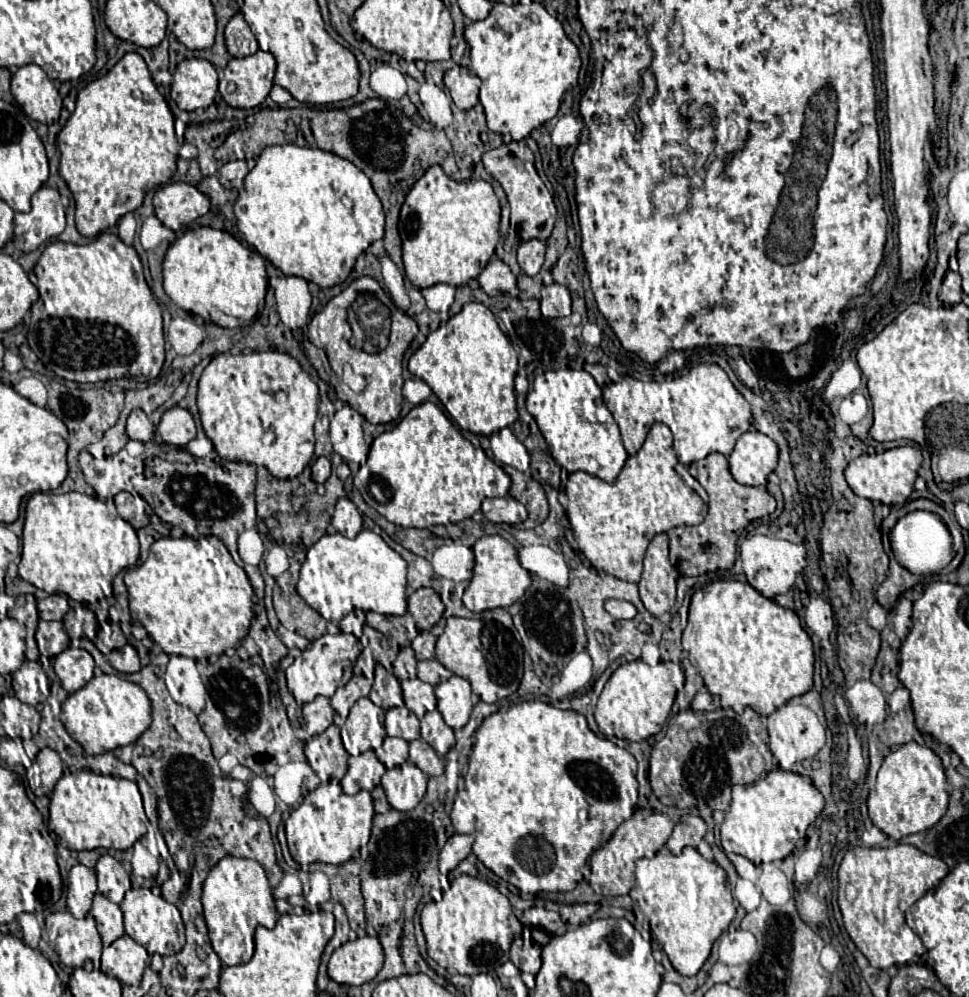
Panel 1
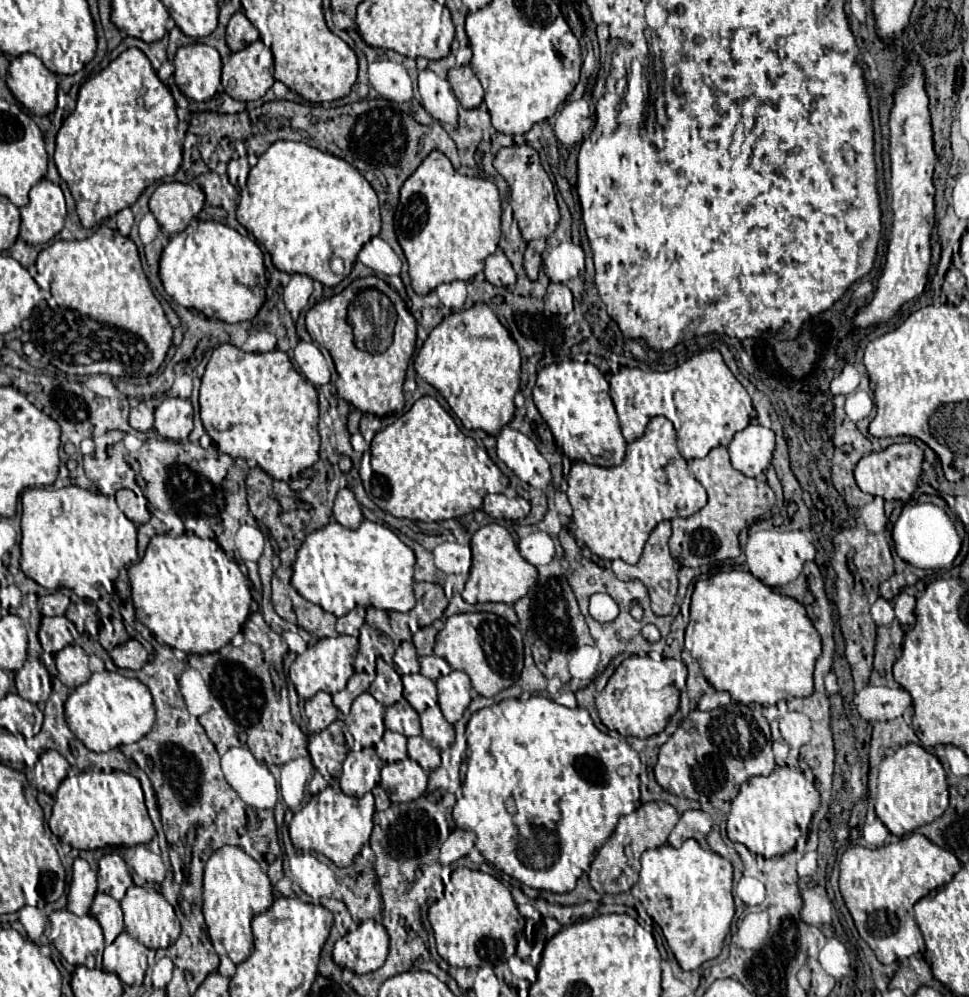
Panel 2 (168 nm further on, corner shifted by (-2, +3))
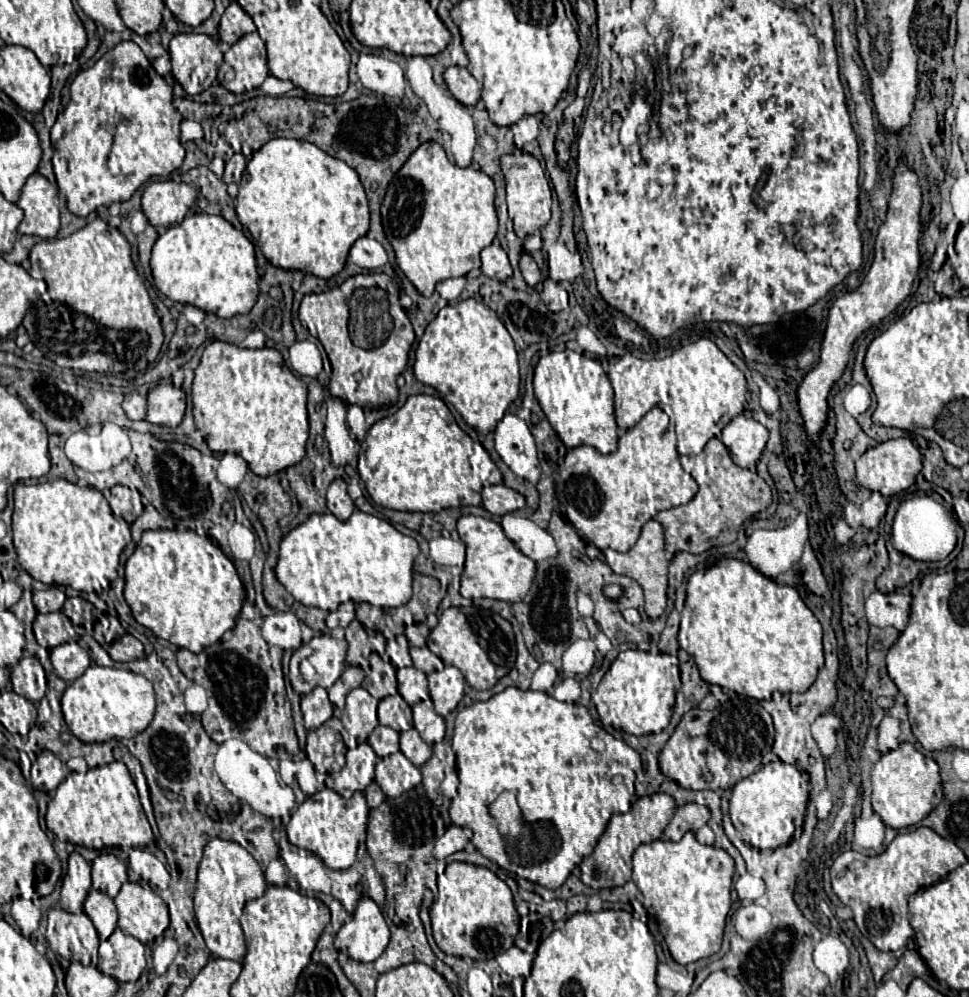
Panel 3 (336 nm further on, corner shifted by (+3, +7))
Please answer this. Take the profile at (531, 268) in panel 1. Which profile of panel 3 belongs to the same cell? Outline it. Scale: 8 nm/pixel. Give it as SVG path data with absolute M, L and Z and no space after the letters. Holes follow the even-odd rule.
M524 253L520 257L520 271L522 271L522 275L524 275L524 279L526 279L526 283L530 287L538 285L538 281L540 281L540 269L538 269L536 261L528 253Z

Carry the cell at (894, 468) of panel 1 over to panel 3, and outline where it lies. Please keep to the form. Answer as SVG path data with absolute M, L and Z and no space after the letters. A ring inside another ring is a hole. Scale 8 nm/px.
M888 439L884 443L878 443L876 447L870 447L856 461L856 481L870 491L878 491L884 497L892 497L906 491L914 483L920 469L922 469L922 455L910 439Z

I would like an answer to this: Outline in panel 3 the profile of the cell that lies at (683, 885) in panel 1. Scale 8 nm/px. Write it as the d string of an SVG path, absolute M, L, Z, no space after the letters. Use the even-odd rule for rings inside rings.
M686 833L678 843L674 841L652 841L646 845L640 845L634 851L634 873L632 881L642 891L644 899L650 905L650 913L656 917L660 933L664 935L664 941L674 957L676 963L688 965L698 959L714 955L722 945L722 933L724 933L724 921L730 911L732 899L730 899L730 885L732 885L732 873L734 873L734 859L718 847L700 845L694 837L694 833Z

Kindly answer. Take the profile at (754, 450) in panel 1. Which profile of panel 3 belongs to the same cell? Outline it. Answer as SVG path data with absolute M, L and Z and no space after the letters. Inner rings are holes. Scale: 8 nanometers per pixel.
M746 415L734 417L722 429L722 443L730 451L730 457L734 459L736 465L746 469L756 467L756 461L760 459L766 441L768 441L768 429Z

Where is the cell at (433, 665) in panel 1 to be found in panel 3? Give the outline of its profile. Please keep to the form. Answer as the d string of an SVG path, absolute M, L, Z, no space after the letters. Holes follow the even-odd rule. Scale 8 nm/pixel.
M412 647L410 649L410 655L412 655L412 661L414 661L414 667L424 671L426 675L432 673L432 671L440 671L444 669L445 665L439 657L436 657L428 647Z

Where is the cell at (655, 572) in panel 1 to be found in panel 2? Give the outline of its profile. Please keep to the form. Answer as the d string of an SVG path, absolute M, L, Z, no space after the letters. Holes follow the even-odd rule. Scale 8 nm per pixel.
M661 521L653 531L649 541L645 543L643 555L635 565L625 563L623 559L615 559L611 569L613 573L621 579L621 581L631 581L631 579L639 579L647 589L649 589L649 597L651 597L651 609L655 615L669 615L671 607L675 603L675 595L677 595L677 569L679 565L673 561L671 553L669 553L669 537L671 537L671 523L669 521Z

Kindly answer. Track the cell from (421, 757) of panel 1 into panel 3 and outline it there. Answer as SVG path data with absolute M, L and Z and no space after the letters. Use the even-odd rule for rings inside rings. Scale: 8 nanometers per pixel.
M408 729L400 733L400 751L418 767L424 765L432 755L432 747L422 741L416 729Z

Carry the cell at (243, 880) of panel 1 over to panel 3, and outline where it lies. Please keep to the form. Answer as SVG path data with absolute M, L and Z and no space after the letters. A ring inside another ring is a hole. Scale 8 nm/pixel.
M212 839L204 847L204 857L198 867L198 885L194 893L194 911L198 927L212 955L232 961L242 961L246 955L246 941L240 927L240 917L246 901L258 899L268 883L256 859L238 843Z

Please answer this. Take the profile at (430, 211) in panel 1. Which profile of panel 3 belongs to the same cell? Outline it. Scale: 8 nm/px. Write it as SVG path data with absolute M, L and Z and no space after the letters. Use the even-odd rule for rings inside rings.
M436 141L422 143L410 155L404 167L394 175L386 191L386 197L382 201L382 225L390 245L394 247L398 267L424 297L430 297L438 281L462 277L468 271L480 267L480 251L494 241L498 231L498 217L494 209L494 183L478 169L460 169L450 163L444 149Z

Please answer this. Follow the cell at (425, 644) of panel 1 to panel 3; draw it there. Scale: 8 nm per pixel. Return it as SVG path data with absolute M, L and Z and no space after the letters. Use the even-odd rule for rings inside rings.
M410 623L406 627L406 638L411 647L426 647L426 641L430 629L426 627L426 623Z

